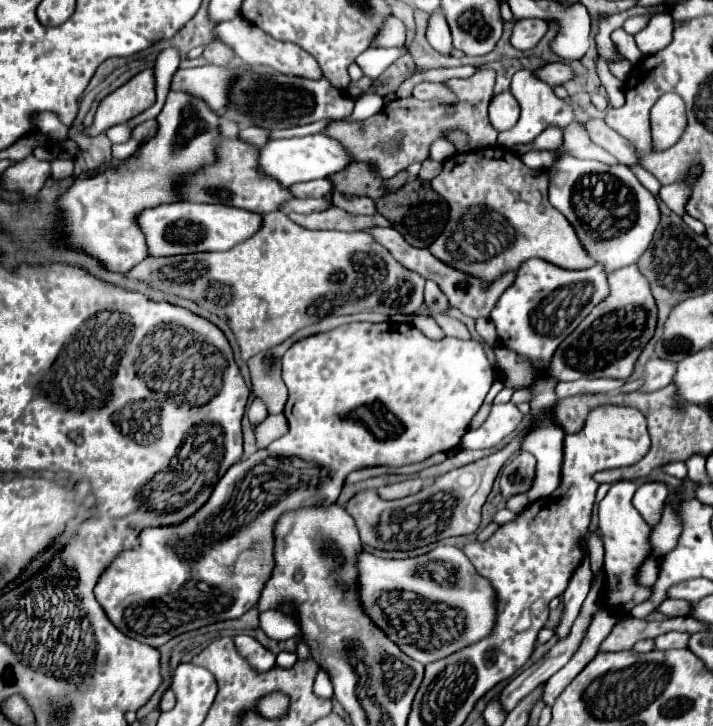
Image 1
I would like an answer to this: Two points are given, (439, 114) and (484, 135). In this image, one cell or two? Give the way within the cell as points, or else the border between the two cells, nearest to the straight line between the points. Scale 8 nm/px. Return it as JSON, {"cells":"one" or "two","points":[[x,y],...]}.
{"cells":"one","points":[[460,120]]}

